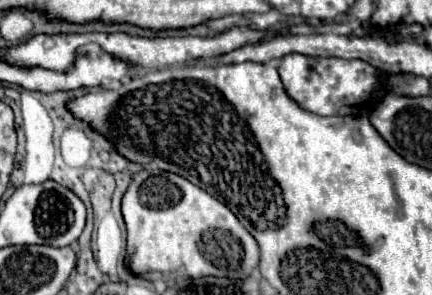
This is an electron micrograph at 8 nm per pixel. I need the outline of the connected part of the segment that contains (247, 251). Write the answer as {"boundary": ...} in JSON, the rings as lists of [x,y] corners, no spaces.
{"boundary":[[[149,170],[135,172],[131,184],[121,200],[121,212],[127,226],[127,262],[129,270],[137,276],[145,276],[149,272],[161,272],[167,276],[175,276],[185,270],[189,278],[201,276],[249,276],[249,272],[258,266],[260,251],[258,244],[237,220],[237,216],[211,194],[191,184],[187,178],[179,178],[179,184],[171,182],[163,174],[153,174]]]}

